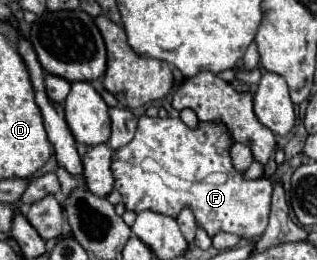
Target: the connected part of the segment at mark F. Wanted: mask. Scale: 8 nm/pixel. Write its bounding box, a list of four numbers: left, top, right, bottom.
[111,115,273,239]

